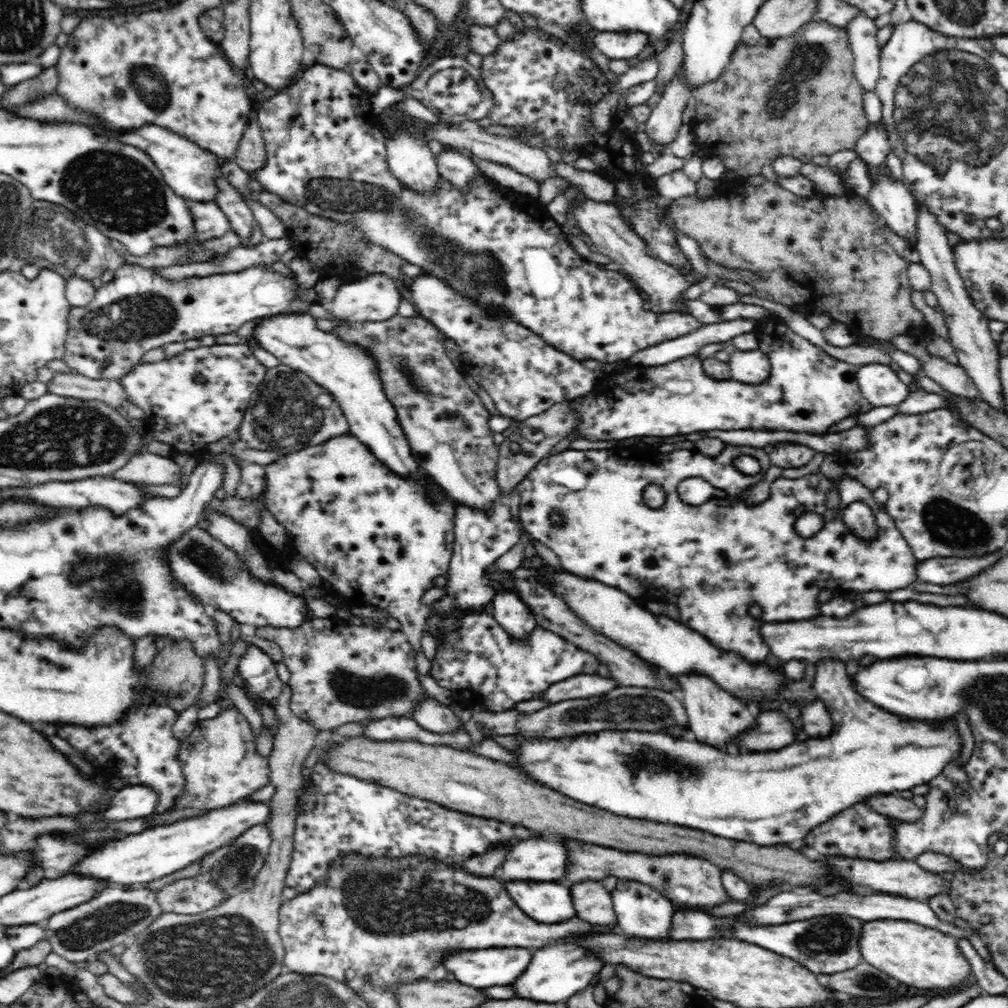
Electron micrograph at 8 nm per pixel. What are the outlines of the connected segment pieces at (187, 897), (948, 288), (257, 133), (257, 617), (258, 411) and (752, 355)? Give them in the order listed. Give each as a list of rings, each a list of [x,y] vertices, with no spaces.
[[[200,876],[178,879],[156,893],[156,900],[163,912],[200,914],[220,906],[229,896],[209,880]]]
[[[917,202],[917,239],[914,242],[916,250],[920,254],[920,263],[930,272],[931,291],[934,292],[942,316],[948,328],[948,337],[959,358],[959,365],[966,370],[968,376],[978,387],[979,399],[986,401],[996,410],[1005,412],[1003,396],[1001,395],[1001,382],[999,377],[999,352],[995,344],[995,336],[991,336],[989,330],[990,319],[982,314],[968,295],[968,289],[964,285],[964,279],[960,277],[956,262],[952,253],[952,247],[946,238],[946,231],[938,223],[938,219]]]
[[[256,119],[246,127],[244,136],[238,144],[236,156],[232,159],[235,163],[249,174],[262,169],[266,164],[266,143],[263,139],[262,129]]]
[[[198,526],[190,528],[168,548],[172,577],[186,587],[188,596],[202,601],[208,613],[216,609],[227,612],[234,622],[250,626],[297,627],[312,617],[305,598],[286,592],[277,584],[262,582],[252,576],[229,548]]]
[[[279,364],[276,368],[269,368],[264,381],[258,385],[240,422],[240,429],[236,433],[236,440],[246,448],[256,450],[270,450],[284,456],[294,451],[314,446],[342,436],[349,432],[349,424],[339,404],[334,397],[319,384],[316,384],[306,373],[295,371],[289,366]]]
[[[759,348],[744,352],[734,352],[728,360],[732,380],[758,384],[770,376],[771,364],[769,358]]]

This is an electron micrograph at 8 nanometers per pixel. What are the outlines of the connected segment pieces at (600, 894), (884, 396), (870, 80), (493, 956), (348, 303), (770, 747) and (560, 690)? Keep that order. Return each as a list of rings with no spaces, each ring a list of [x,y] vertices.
[[[586,880],[572,883],[570,894],[574,898],[574,906],[578,912],[578,918],[586,920],[588,924],[600,924],[607,930],[619,931],[618,919],[614,912],[612,896],[606,892],[602,882],[598,880]]]
[[[860,365],[856,380],[864,402],[869,402],[873,407],[896,407],[901,404],[911,392],[908,386],[900,381],[900,375],[890,365]]]
[[[866,14],[854,16],[845,26],[848,44],[853,54],[853,69],[855,77],[864,92],[874,90],[879,79],[879,58],[881,50],[878,47],[874,19]]]
[[[492,948],[492,950],[460,950],[441,958],[442,971],[450,971],[455,980],[474,986],[474,988],[488,988],[488,986],[508,986],[514,982],[516,976],[526,970],[530,962],[530,952],[526,948]]]
[[[374,273],[366,278],[343,283],[337,289],[332,300],[330,314],[334,318],[347,322],[382,322],[398,314],[398,305],[402,296],[398,287],[387,274]]]
[[[769,711],[758,713],[757,718],[757,723],[751,729],[746,729],[743,732],[744,734],[740,734],[736,738],[738,747],[742,747],[742,749],[748,752],[766,752],[786,748],[786,746],[796,742],[795,737],[800,729],[794,727],[792,721],[787,718],[784,712]]]
[[[578,674],[572,678],[566,678],[562,682],[552,684],[544,695],[542,701],[550,704],[566,700],[576,700],[576,698],[592,698],[592,696],[604,696],[610,690],[618,688],[620,685],[616,680],[606,679],[599,675]]]

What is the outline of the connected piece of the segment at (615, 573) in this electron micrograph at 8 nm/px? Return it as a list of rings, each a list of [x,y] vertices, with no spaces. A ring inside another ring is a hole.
[[[620,446],[620,448],[612,448],[612,450],[577,450],[577,449],[565,449],[560,453],[554,455],[548,455],[542,460],[539,460],[535,464],[535,468],[528,473],[514,488],[513,491],[518,493],[520,496],[519,504],[519,519],[522,523],[522,528],[524,531],[528,532],[534,540],[539,540],[542,544],[545,544],[555,552],[560,560],[561,568],[570,572],[575,573],[576,576],[587,578],[588,580],[600,581],[603,585],[613,586],[622,592],[628,593],[633,599],[639,599],[644,604],[647,602],[660,601],[667,604],[676,604],[679,607],[680,618],[679,622],[685,624],[688,628],[699,632],[710,644],[716,646],[724,652],[734,652],[738,656],[742,656],[746,662],[750,664],[758,664],[758,660],[766,660],[768,656],[768,646],[764,644],[764,639],[762,636],[736,636],[740,634],[740,630],[748,630],[748,620],[742,620],[744,614],[748,612],[748,608],[752,605],[752,602],[758,602],[764,606],[764,620],[766,622],[782,622],[790,616],[790,622],[794,620],[802,620],[802,618],[814,618],[818,616],[818,592],[824,588],[832,588],[835,593],[847,594],[851,591],[858,592],[868,592],[871,590],[882,590],[885,592],[898,590],[901,588],[906,588],[910,586],[912,582],[916,580],[916,563],[917,558],[913,555],[910,545],[906,542],[906,539],[902,537],[898,527],[895,525],[893,518],[887,513],[882,504],[876,502],[872,497],[872,490],[868,490],[865,486],[862,486],[854,478],[841,478],[837,481],[832,481],[828,479],[821,471],[814,472],[814,474],[808,474],[807,476],[802,476],[798,479],[788,479],[788,478],[778,478],[771,484],[771,495],[768,500],[762,502],[762,504],[746,504],[740,498],[740,492],[744,492],[748,486],[756,484],[765,478],[766,470],[770,468],[770,460],[768,460],[768,454],[764,450],[758,450],[758,448],[750,448],[750,446],[726,446],[722,450],[720,456],[716,458],[710,458],[710,456],[704,456],[704,454],[698,454],[698,452],[692,452],[692,450],[674,450],[674,452],[668,452],[666,454],[666,468],[658,466],[658,464],[652,464],[650,466],[646,464],[648,460],[640,458],[634,448],[626,448],[626,446]],[[738,456],[754,456],[756,460],[760,460],[762,464],[762,472],[758,472],[755,476],[746,476],[742,474],[740,470],[734,468],[734,458]],[[692,476],[700,476],[704,478],[706,482],[709,482],[716,490],[718,498],[716,495],[710,498],[708,502],[700,504],[700,506],[688,506],[686,502],[680,500],[676,488],[678,484],[684,480],[684,478],[692,478]],[[648,480],[650,484],[660,484],[664,491],[666,491],[666,502],[662,508],[658,510],[652,510],[652,508],[646,506],[644,503],[643,494],[644,489],[648,486]],[[830,490],[837,490],[839,492],[841,502],[836,509],[829,509],[824,504],[826,500],[826,494]],[[854,501],[862,501],[866,503],[873,512],[875,525],[877,526],[877,533],[873,539],[860,539],[854,535],[854,531],[850,527],[846,526],[844,519],[842,519],[842,512]],[[552,510],[557,510],[561,513],[561,518],[563,518],[563,523],[561,525],[552,525],[552,519],[548,515]],[[807,512],[816,512],[822,516],[824,522],[823,527],[817,532],[815,536],[804,538],[798,535],[794,530],[794,522],[797,518],[800,518],[803,514]]]

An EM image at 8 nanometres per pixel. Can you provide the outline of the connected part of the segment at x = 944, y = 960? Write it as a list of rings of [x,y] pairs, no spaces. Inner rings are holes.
[[[902,919],[864,921],[860,940],[863,962],[924,990],[952,990],[968,982],[972,967],[958,947],[958,939],[934,927]]]

